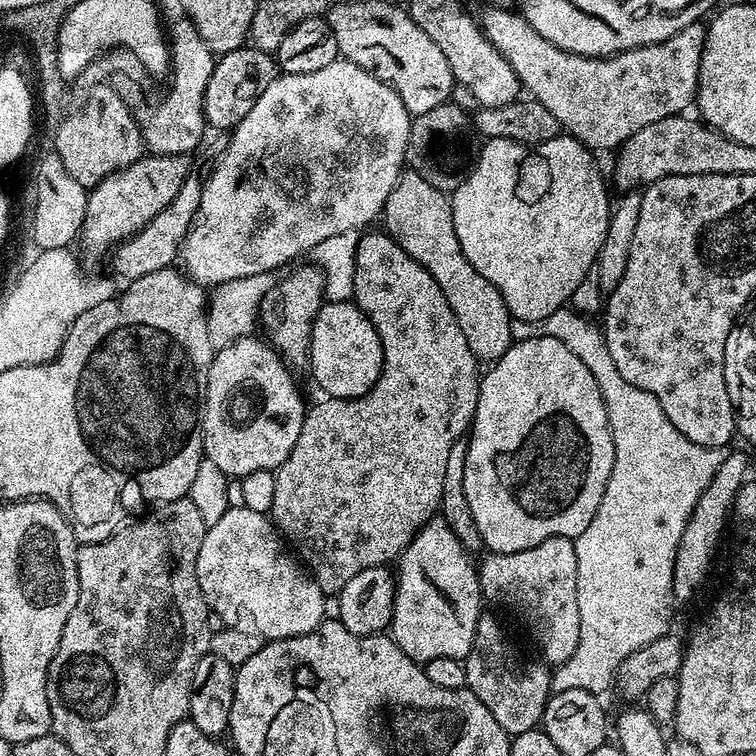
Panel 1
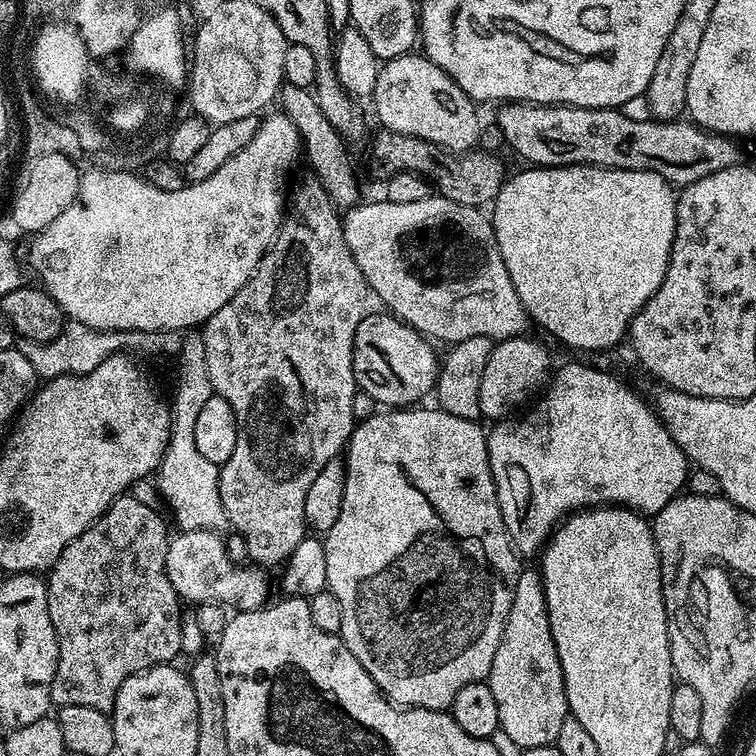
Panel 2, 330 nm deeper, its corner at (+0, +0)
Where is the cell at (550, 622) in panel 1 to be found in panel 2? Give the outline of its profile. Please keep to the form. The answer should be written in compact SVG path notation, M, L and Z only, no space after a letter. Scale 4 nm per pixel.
M521 571L518 582L514 586L514 602L510 602L510 614L506 618L506 626L502 630L498 650L494 650L494 666L490 666L490 674L486 682L490 690L494 690L500 730L506 731L511 743L516 743L521 750L555 745L558 730L570 713L562 678L562 666L558 662L558 650L550 634L550 618L546 610L544 584L540 581L539 571Z

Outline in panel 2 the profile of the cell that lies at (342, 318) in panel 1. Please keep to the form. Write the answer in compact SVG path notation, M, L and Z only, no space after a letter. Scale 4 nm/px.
M369 311L362 322L358 322L358 330L354 330L352 365L356 387L363 395L365 392L370 399L377 400L380 406L415 405L436 387L438 352L436 356L431 339L421 336L399 316L379 311Z

